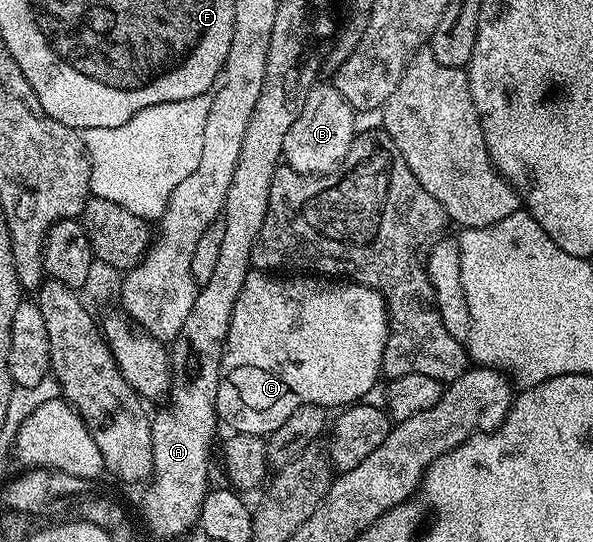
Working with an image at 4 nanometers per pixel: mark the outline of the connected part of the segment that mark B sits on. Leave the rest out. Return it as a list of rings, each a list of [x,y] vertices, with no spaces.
[[[312,84],[293,127],[289,127],[289,135],[285,135],[283,161],[298,173],[326,175],[336,172],[357,136],[355,115],[356,110],[343,98],[341,91],[335,89],[334,84]]]

